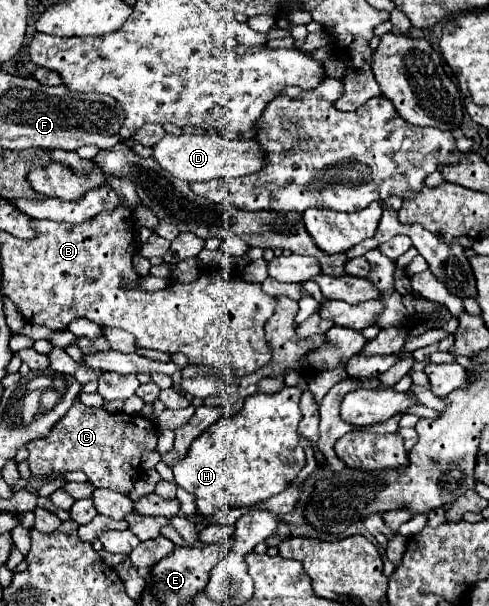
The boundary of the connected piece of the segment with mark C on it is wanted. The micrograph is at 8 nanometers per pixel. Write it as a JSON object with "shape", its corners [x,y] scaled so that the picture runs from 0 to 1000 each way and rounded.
{"shape":[[[157,660],[133,683],[129,696],[121,696],[121,703],[112,703],[96,723],[63,729],[55,743],[63,782],[76,789],[121,782],[121,792],[133,799],[129,782],[166,776],[194,805],[223,805],[264,818],[276,795],[292,785],[292,746],[321,743],[321,703],[288,683],[227,683],[215,673],[186,673]]]}

